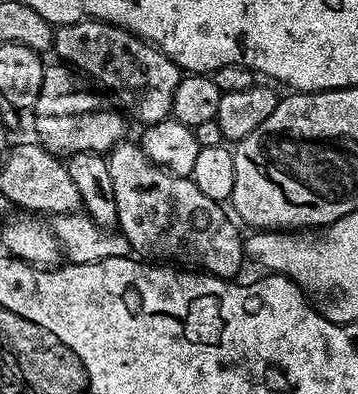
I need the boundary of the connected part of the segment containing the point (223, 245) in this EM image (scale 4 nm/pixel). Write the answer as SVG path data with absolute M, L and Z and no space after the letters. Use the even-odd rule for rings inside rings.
M118 143L110 149L108 161L112 187L116 190L118 228L139 257L149 258L154 262L177 262L212 276L237 277L237 272L242 268L242 260L244 261L244 236L243 233L238 233L239 225L231 219L227 209L219 201L208 198L208 194L200 194L193 180L185 176L174 176L165 167L151 163L137 143Z

